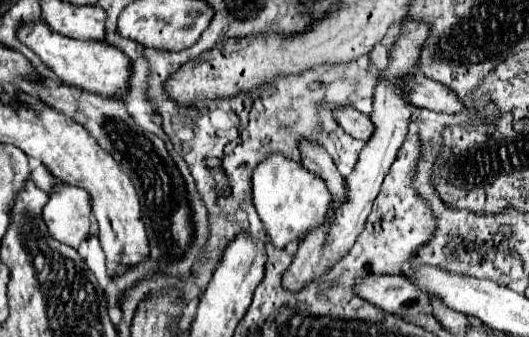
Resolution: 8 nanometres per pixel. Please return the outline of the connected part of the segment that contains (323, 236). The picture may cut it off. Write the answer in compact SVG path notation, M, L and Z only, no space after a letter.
M410 22L404 26L402 36L398 38L394 50L390 52L390 60L392 60L390 70L382 72L382 76L378 78L378 86L374 90L374 112L370 114L370 120L374 124L374 132L372 132L370 140L366 142L366 146L362 148L360 158L354 166L354 172L346 178L346 200L344 202L332 200L330 210L328 210L328 218L302 240L302 244L294 256L294 262L286 270L284 288L296 290L300 286L306 286L306 282L314 280L314 276L322 276L322 272L326 272L326 268L330 268L330 264L334 264L334 260L338 260L338 256L342 256L342 252L346 252L346 248L352 248L354 240L362 232L366 218L372 210L374 198L380 192L380 184L382 184L388 168L396 160L396 154L398 154L398 150L400 150L400 146L408 134L410 104L398 92L396 80L410 74L414 60L418 60L418 44L422 44L424 38L426 38L426 26L422 26L418 22Z

